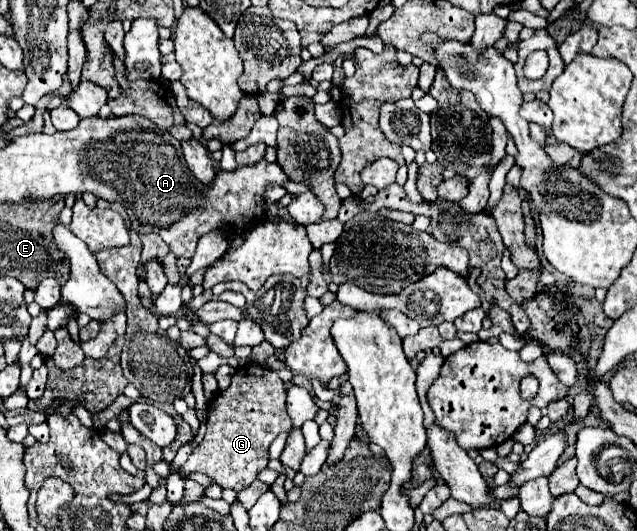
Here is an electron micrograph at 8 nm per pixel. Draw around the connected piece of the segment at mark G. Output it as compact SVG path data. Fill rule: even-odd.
M259 364L237 368L231 386L209 402L207 432L189 460L181 466L181 474L203 472L213 478L221 488L231 488L241 492L257 474L269 464L269 446L281 434L291 430L291 418L285 410L285 382L275 370L263 368Z

